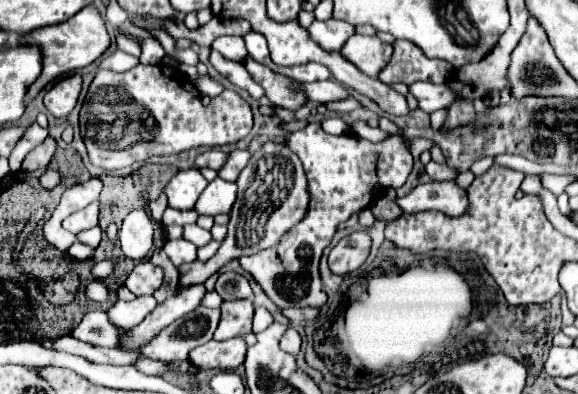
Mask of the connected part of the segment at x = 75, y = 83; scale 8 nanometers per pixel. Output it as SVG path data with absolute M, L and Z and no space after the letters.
M80 74L66 76L66 78L58 80L44 94L44 106L48 108L48 112L52 116L66 118L74 110L74 106L76 106L76 100L80 96L80 88L82 88L82 76Z

